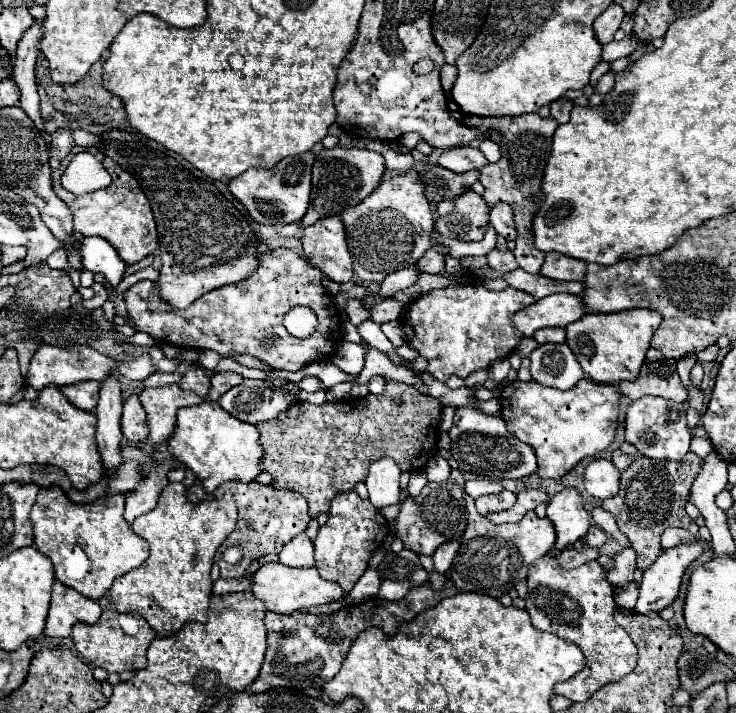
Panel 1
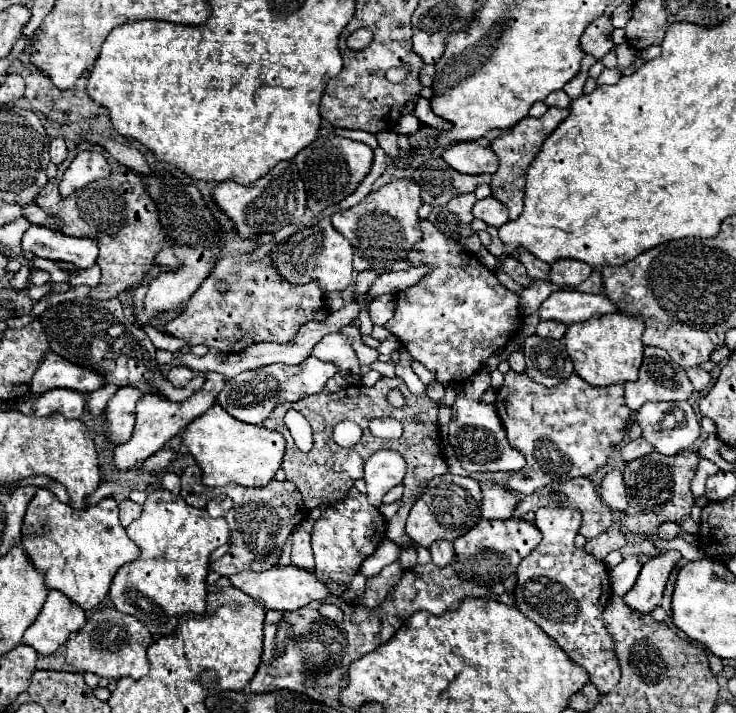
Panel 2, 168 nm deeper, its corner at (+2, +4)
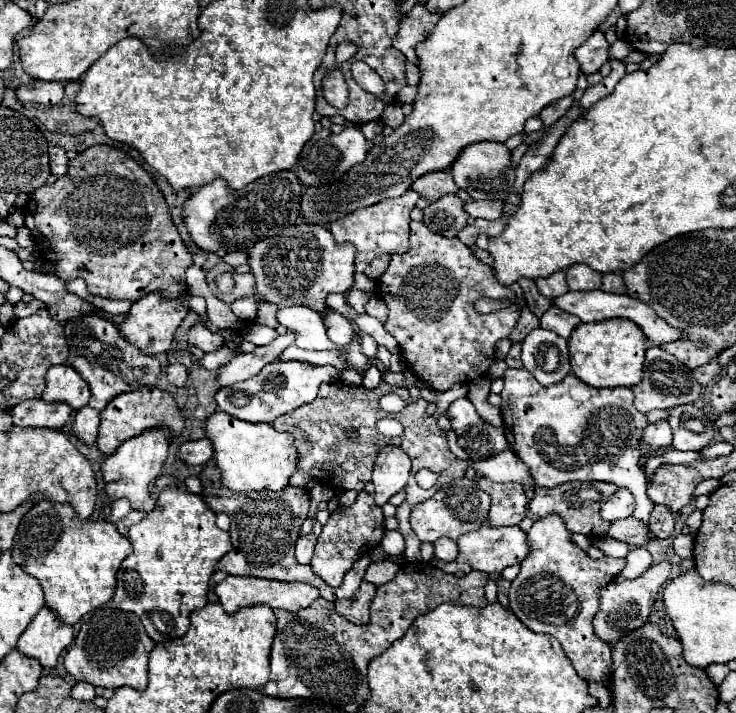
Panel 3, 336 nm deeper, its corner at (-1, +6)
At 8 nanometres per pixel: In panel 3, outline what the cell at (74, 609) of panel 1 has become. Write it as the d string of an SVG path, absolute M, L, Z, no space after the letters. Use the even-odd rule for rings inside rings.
M42 608L20 636L18 650L28 658L36 658L44 668L54 668L58 656L72 640L72 626L56 622L54 614L48 608Z

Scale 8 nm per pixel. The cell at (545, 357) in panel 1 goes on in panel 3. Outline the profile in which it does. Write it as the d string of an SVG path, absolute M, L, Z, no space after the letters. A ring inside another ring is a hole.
M536 328L522 342L522 364L542 386L556 384L570 372L568 342L558 334Z

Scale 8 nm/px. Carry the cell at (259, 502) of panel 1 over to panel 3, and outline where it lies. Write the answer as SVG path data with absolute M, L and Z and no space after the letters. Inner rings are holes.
M208 462L200 474L204 492L202 498L214 512L224 512L230 516L230 536L232 536L232 550L218 562L218 570L232 574L232 576L256 576L256 578L270 578L280 582L304 582L316 586L324 600L342 600L352 598L352 594L360 588L362 576L370 564L370 556L360 558L356 566L344 576L340 590L332 590L324 580L312 574L310 566L302 566L294 558L294 544L300 536L300 526L308 518L310 510L310 496L308 490L288 486L280 494L264 492L264 494L236 494L222 486L222 472L214 462Z

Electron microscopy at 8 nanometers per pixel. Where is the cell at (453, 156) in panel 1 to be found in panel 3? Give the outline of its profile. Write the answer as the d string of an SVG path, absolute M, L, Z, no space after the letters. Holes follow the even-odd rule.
M478 142L474 146L468 146L468 150L464 150L464 154L460 154L460 158L456 160L456 166L452 166L456 186L468 192L474 200L486 200L486 198L506 200L510 196L510 188L516 176L510 156L512 156L510 150L504 144L496 142Z

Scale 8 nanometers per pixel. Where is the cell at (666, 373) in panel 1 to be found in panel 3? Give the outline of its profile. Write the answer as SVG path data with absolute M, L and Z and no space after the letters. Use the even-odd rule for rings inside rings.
M648 348L646 350L646 362L644 362L644 378L638 386L632 388L634 392L634 406L638 412L650 412L650 410L662 410L662 408L674 408L680 404L692 404L700 396L700 384L696 382L690 368L686 368L682 362L678 362L672 354L664 352L662 348Z

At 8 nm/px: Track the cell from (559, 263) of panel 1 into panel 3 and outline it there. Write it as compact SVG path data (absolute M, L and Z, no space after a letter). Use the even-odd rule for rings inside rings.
M570 266L566 270L566 282L570 290L576 290L576 292L596 290L602 286L602 274L592 270L590 266Z

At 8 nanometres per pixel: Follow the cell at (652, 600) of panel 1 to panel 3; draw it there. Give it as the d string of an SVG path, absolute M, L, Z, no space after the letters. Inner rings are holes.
M660 562L660 564L654 564L640 578L628 580L628 578L616 576L610 584L606 584L600 590L600 610L594 616L594 632L604 644L612 646L620 636L626 636L628 632L634 632L648 622L652 606L658 600L658 594L670 576L670 568L672 566L668 562Z

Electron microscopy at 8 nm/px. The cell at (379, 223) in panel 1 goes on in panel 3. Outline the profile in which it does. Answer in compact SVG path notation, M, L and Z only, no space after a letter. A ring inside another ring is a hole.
M408 190L400 198L390 198L388 202L378 202L368 210L356 210L356 214L348 214L340 222L330 226L330 232L338 244L350 242L356 248L354 270L364 272L364 268L382 254L404 254L408 252L408 224L410 224L410 210L416 206L416 192Z

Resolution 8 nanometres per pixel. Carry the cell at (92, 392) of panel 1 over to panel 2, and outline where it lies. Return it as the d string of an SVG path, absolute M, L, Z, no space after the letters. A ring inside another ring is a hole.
M53 388L45 392L37 400L19 400L15 404L17 410L35 416L49 416L53 412L61 412L69 418L79 418L87 406L85 394L69 388Z

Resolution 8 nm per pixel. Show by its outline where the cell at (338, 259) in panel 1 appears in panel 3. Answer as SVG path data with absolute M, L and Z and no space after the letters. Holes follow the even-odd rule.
M296 224L288 230L282 230L278 236L270 240L256 242L248 250L250 272L254 274L254 296L238 298L230 304L230 310L246 322L256 320L258 302L266 300L280 308L284 306L308 306L316 312L326 310L326 296L336 292L344 294L354 284L354 254L352 246L340 246L334 242L330 230L326 226L312 224Z

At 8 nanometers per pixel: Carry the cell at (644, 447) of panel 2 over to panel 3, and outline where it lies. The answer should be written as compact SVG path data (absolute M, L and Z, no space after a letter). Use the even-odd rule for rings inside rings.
M660 420L656 424L648 424L644 434L642 434L642 440L654 448L654 450L660 450L660 448L670 448L670 442L672 442L672 430L670 430L670 424L666 420Z

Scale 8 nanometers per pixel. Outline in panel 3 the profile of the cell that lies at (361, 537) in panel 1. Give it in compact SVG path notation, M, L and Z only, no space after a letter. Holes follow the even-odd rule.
M360 492L358 500L348 506L348 508L338 508L330 514L328 522L324 524L322 534L318 536L318 542L314 549L314 558L310 562L312 570L316 576L320 576L328 586L338 588L344 580L344 574L352 568L352 564L368 554L370 550L374 550L382 536L384 536L384 516L382 516L382 508L376 506L372 494L368 492Z

